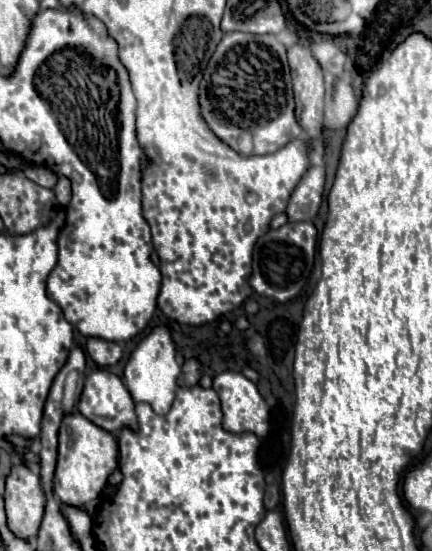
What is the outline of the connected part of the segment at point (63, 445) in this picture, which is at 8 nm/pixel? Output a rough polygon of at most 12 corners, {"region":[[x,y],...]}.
{"region":[[62,420],[54,494],[94,516],[118,466],[116,438]]}

